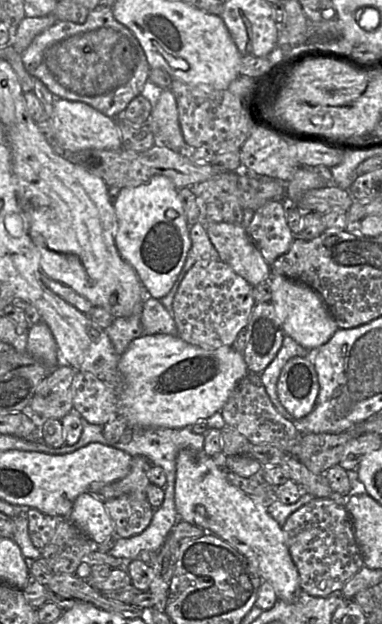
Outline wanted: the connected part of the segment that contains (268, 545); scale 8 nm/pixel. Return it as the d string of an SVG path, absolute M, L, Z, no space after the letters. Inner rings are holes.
M180 450L176 457L175 507L178 521L186 521L225 540L242 554L268 582L278 599L295 602L302 592L300 577L291 558L282 527L267 512L265 502L252 498L231 484L204 451Z

